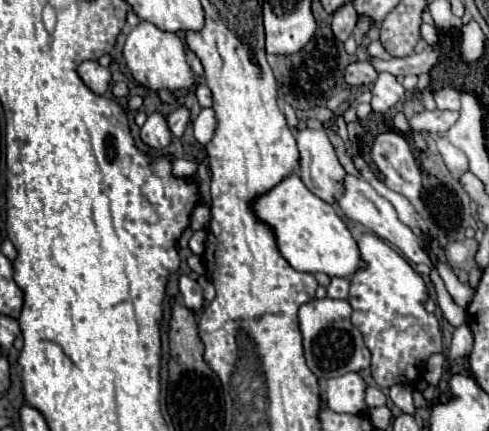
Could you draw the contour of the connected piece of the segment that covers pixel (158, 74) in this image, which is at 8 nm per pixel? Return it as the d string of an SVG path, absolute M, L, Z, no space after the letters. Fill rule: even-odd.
M142 20L126 36L122 52L124 52L124 60L126 60L134 80L152 92L158 92L158 90L174 92L174 90L182 90L182 88L188 90L196 84L196 78L186 62L186 56L184 56L182 40L176 34L164 32L146 20Z

